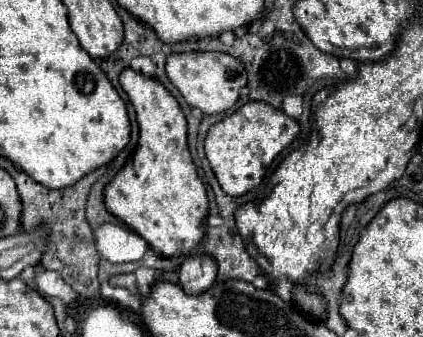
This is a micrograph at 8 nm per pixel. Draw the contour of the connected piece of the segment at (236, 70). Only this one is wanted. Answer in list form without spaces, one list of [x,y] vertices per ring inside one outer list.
[[[181,53],[167,59],[167,75],[171,83],[181,91],[185,101],[201,109],[205,115],[215,115],[229,111],[237,99],[239,91],[247,85],[247,73],[235,57],[227,53]]]

